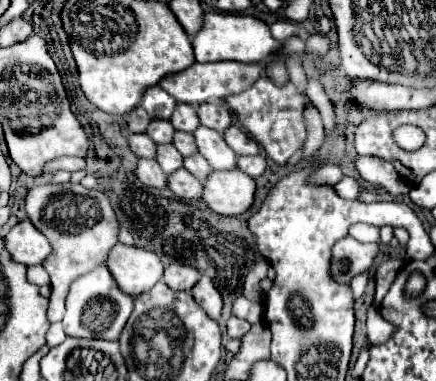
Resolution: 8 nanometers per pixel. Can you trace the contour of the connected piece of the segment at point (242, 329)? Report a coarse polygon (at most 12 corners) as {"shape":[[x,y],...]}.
{"shape":[[231,316],[227,320],[229,338],[241,338],[249,332],[247,320]]}

